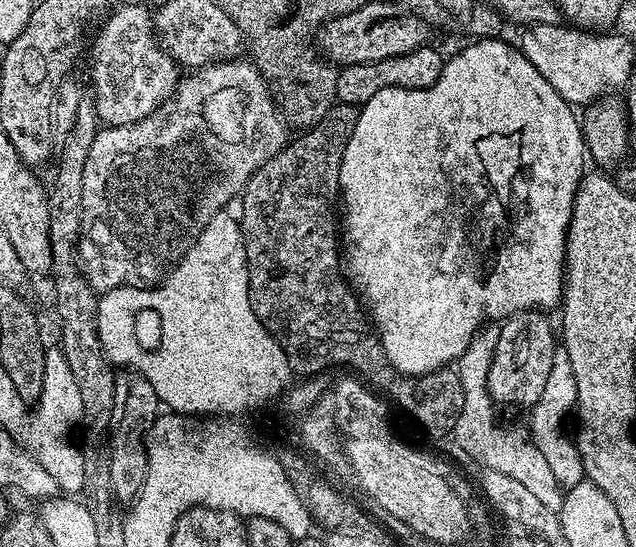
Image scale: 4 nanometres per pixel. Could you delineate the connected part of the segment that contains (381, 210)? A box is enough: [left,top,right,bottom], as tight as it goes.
[339,37,585,377]

